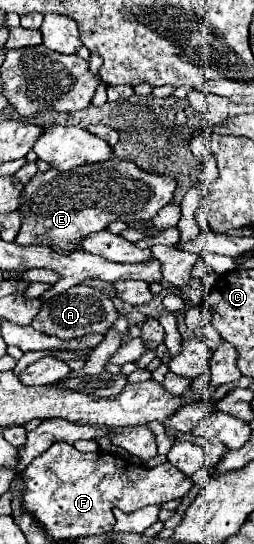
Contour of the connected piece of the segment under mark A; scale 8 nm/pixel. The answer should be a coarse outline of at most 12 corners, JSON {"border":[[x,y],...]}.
{"border":[[78,284],[46,300],[32,328],[62,340],[106,334],[104,292]]}

